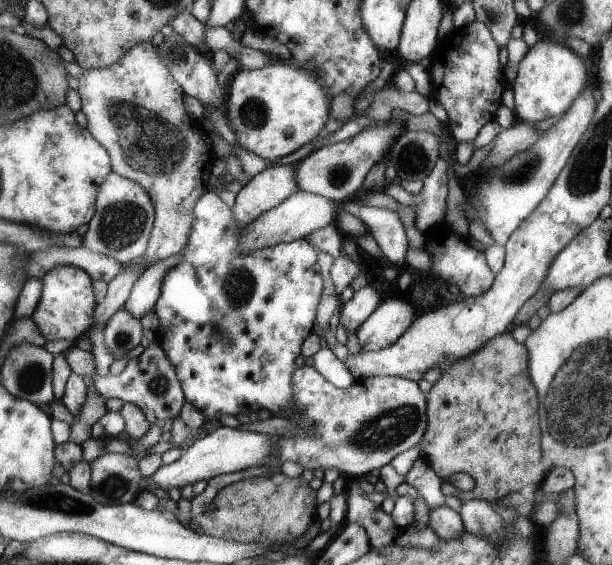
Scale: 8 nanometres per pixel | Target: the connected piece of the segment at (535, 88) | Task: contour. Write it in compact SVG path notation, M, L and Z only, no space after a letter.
M534 42L519 63L516 79L512 83L516 121L534 124L554 115L566 114L586 83L588 67L583 56L576 55L573 49L564 45L558 45L558 42Z

